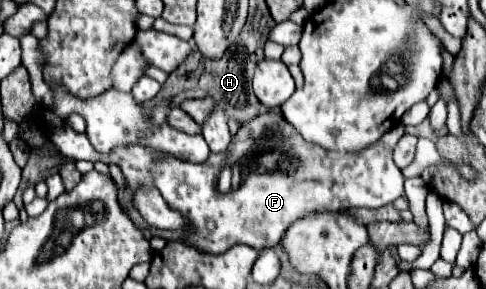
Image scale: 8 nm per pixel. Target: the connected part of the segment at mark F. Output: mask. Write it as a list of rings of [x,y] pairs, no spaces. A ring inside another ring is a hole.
[[[268,111],[268,113],[264,113],[264,115],[260,115],[260,117],[256,117],[256,119],[252,119],[248,125],[242,125],[240,129],[238,129],[238,133],[232,137],[232,141],[230,141],[230,145],[228,145],[228,149],[226,149],[226,153],[212,153],[204,163],[188,163],[188,161],[182,161],[182,159],[174,159],[172,155],[162,155],[162,153],[158,153],[158,151],[154,151],[154,149],[150,149],[150,147],[142,147],[142,145],[128,145],[128,147],[118,147],[118,149],[112,149],[110,153],[106,153],[106,155],[102,155],[100,157],[100,153],[90,145],[90,141],[88,141],[88,137],[86,137],[86,133],[76,133],[74,129],[70,129],[68,125],[66,127],[62,127],[62,129],[50,129],[50,133],[48,133],[48,137],[50,137],[50,141],[58,147],[58,151],[62,151],[62,155],[64,157],[68,157],[68,159],[88,159],[88,161],[106,161],[106,163],[116,163],[116,165],[120,165],[122,167],[122,171],[124,171],[124,175],[126,175],[126,186],[123,189],[118,189],[118,201],[124,212],[130,212],[132,215],[132,221],[138,227],[140,221],[142,221],[142,217],[140,217],[140,213],[136,211],[136,209],[130,209],[130,206],[133,207],[133,197],[134,191],[136,191],[136,187],[140,187],[140,185],[154,185],[154,187],[158,187],[160,189],[160,193],[162,193],[162,197],[166,199],[166,203],[170,205],[170,207],[174,207],[174,209],[178,209],[182,215],[186,215],[192,223],[194,223],[194,227],[196,227],[196,231],[192,231],[192,233],[184,233],[184,231],[165,231],[158,230],[155,228],[150,228],[150,232],[153,236],[159,236],[164,238],[165,240],[181,240],[186,241],[188,245],[192,245],[192,247],[196,247],[198,251],[202,251],[202,253],[224,253],[224,251],[228,251],[230,247],[234,247],[234,245],[238,245],[238,243],[242,243],[242,245],[250,245],[252,249],[258,249],[258,251],[262,251],[262,249],[266,249],[266,247],[276,247],[278,245],[278,241],[280,241],[280,237],[282,237],[282,233],[296,221],[296,219],[300,219],[304,213],[310,213],[310,211],[316,211],[316,209],[330,209],[330,211],[342,211],[342,209],[354,209],[354,207],[368,207],[368,209],[378,209],[378,207],[382,207],[382,205],[388,205],[388,203],[394,203],[398,197],[402,197],[404,195],[404,177],[402,177],[402,173],[400,173],[400,169],[394,165],[394,161],[392,161],[392,151],[394,151],[394,147],[396,147],[396,143],[398,143],[398,139],[404,135],[404,127],[396,127],[396,129],[392,129],[392,131],[388,131],[388,133],[384,133],[382,137],[380,137],[380,141],[378,143],[374,143],[370,149],[364,149],[364,151],[360,151],[360,153],[336,153],[336,151],[328,151],[328,149],[322,149],[320,145],[314,145],[314,143],[308,143],[308,141],[304,141],[302,137],[300,137],[300,133],[290,125],[290,123],[286,123],[286,119],[280,115],[280,113],[276,113],[276,111]],[[256,119],[268,119],[268,135],[272,135],[272,133],[280,133],[288,143],[290,143],[290,155],[292,155],[292,169],[290,169],[290,175],[288,173],[282,173],[282,171],[272,171],[272,173],[256,173],[256,171],[250,171],[250,175],[248,175],[248,179],[236,189],[236,191],[228,191],[228,193],[220,193],[218,191],[218,175],[220,175],[220,169],[224,167],[224,165],[234,165],[236,161],[240,161],[242,157],[244,157],[244,153],[242,153],[242,149],[254,149],[256,147],[256,139],[254,139],[254,135],[256,135],[256,129],[258,131],[262,131],[262,127],[256,127]]]

